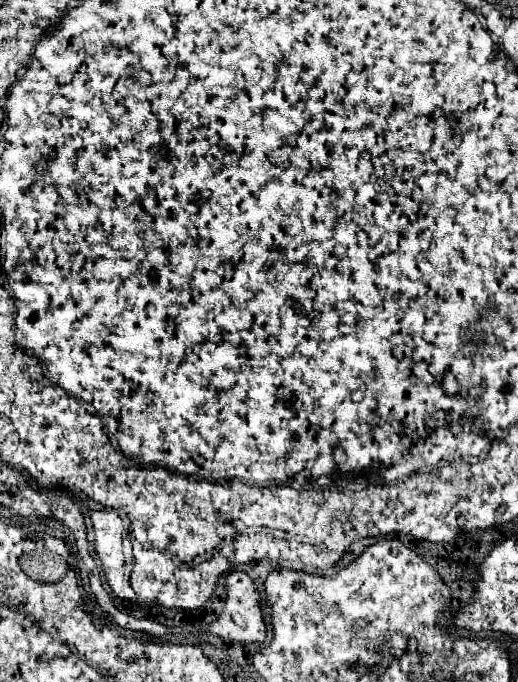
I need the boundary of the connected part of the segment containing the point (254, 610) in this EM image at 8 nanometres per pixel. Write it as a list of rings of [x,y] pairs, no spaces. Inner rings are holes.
[[[232,571],[226,577],[224,617],[224,621],[232,623],[232,639],[242,643],[260,643],[266,639],[260,595],[244,571]]]

